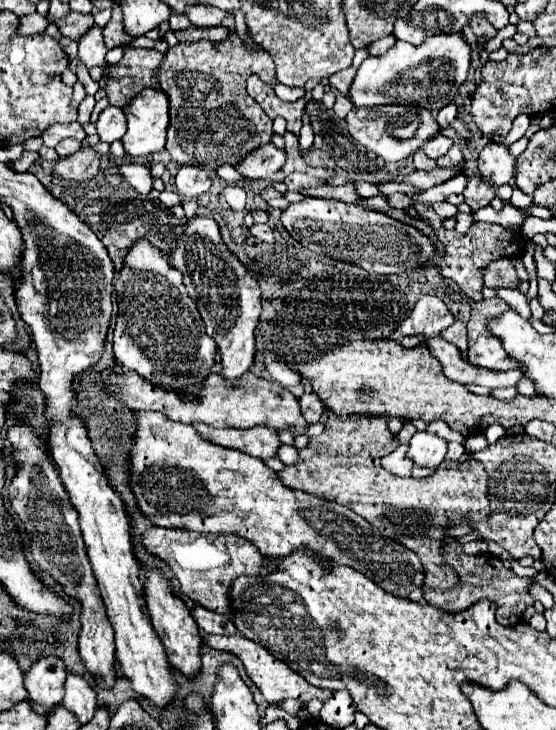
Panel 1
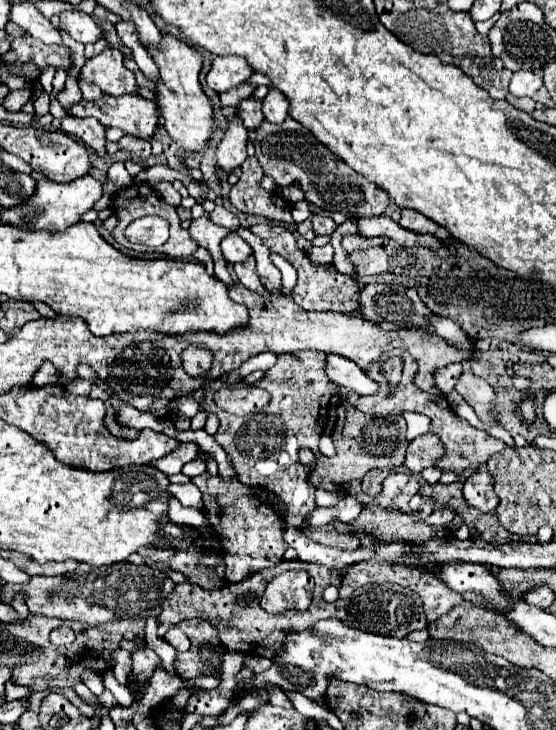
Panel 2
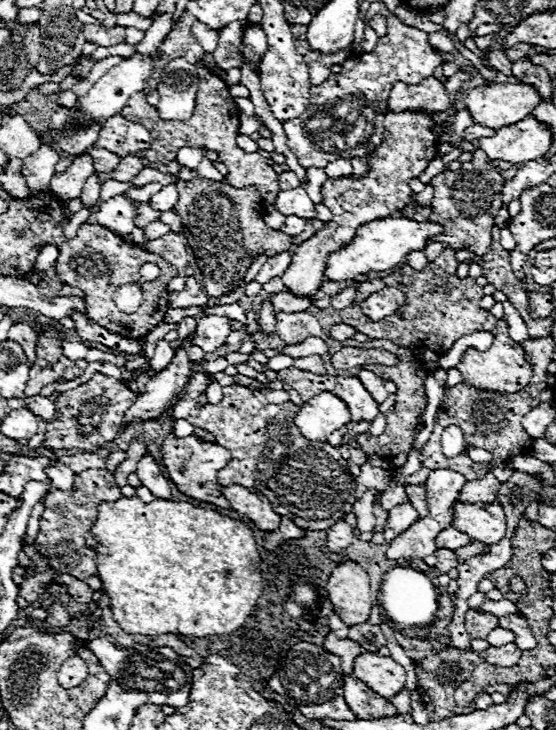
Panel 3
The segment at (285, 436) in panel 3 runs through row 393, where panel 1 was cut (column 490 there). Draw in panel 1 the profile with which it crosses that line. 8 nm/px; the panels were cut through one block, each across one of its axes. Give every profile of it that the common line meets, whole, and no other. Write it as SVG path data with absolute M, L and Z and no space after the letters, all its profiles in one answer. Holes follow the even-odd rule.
M474 176L468 180L464 196L466 196L466 202L472 206L472 210L478 210L482 206L488 206L496 196L496 192L494 192L494 186L490 186L490 182L486 182L480 176ZM476 222L470 227L470 232L460 236L456 234L456 230L447 230L440 228L435 231L437 240L440 240L446 248L446 256L440 262L442 268L442 276L456 282L458 288L470 296L474 302L478 302L482 298L480 290L482 290L482 274L480 268L484 268L488 262L492 262L494 258L502 258L502 256L512 256L512 254L522 254L524 252L524 238L520 234L508 232L508 229L492 224Z

